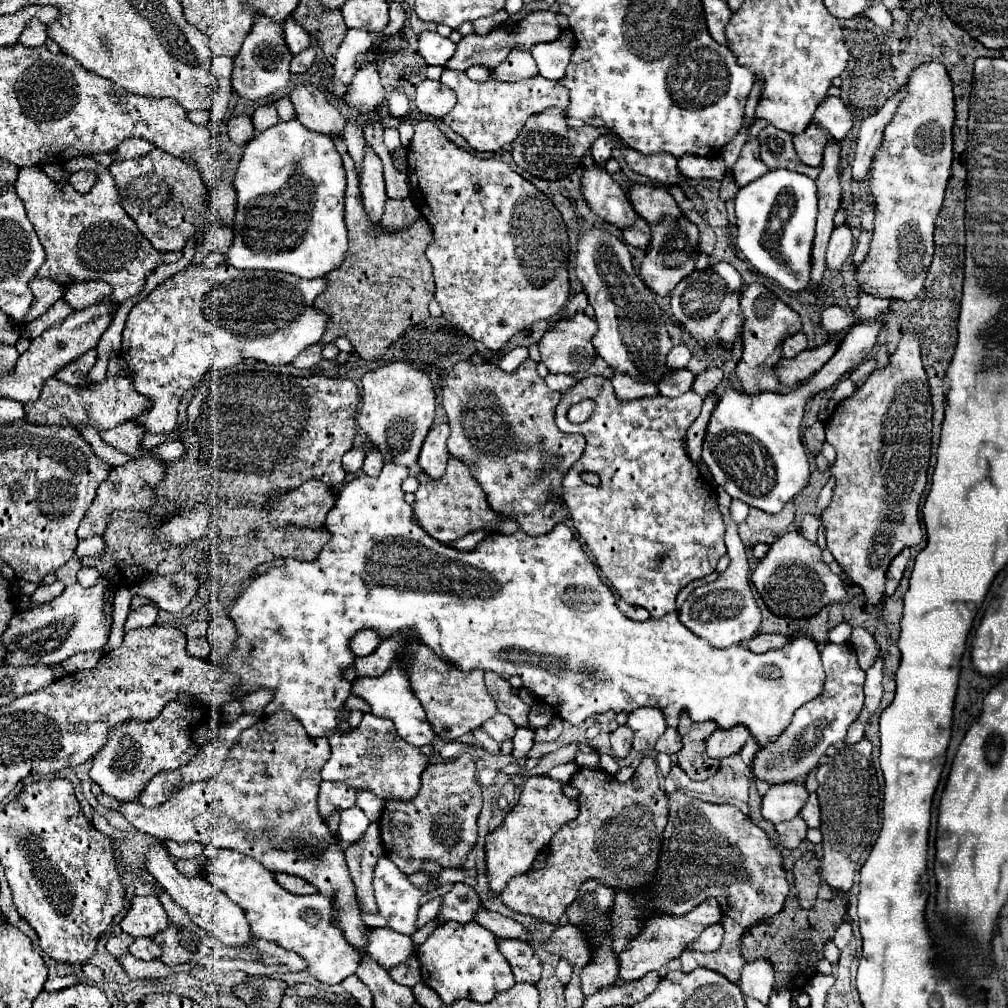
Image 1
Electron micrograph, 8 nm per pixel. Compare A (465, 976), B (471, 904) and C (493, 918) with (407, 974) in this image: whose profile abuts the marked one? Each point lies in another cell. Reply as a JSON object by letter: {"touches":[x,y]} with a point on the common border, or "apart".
{"A":{"touches":[419,967]},"B":"apart","C":"apart"}

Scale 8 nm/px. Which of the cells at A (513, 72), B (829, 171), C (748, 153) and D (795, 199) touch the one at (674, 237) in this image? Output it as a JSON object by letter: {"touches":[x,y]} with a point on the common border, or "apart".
{"A":"apart","B":"apart","C":"apart","D":"apart"}

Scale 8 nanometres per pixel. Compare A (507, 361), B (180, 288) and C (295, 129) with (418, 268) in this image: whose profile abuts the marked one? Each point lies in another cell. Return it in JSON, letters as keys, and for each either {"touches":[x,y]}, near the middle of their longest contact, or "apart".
{"A":"apart","B":{"touches":[320,309]},"C":{"touches":[343,204]}}

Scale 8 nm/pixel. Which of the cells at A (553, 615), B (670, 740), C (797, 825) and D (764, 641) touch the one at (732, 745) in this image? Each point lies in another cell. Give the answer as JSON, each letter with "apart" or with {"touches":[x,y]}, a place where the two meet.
{"A":{"touches":[735,726]},"B":"apart","C":"apart","D":"apart"}

